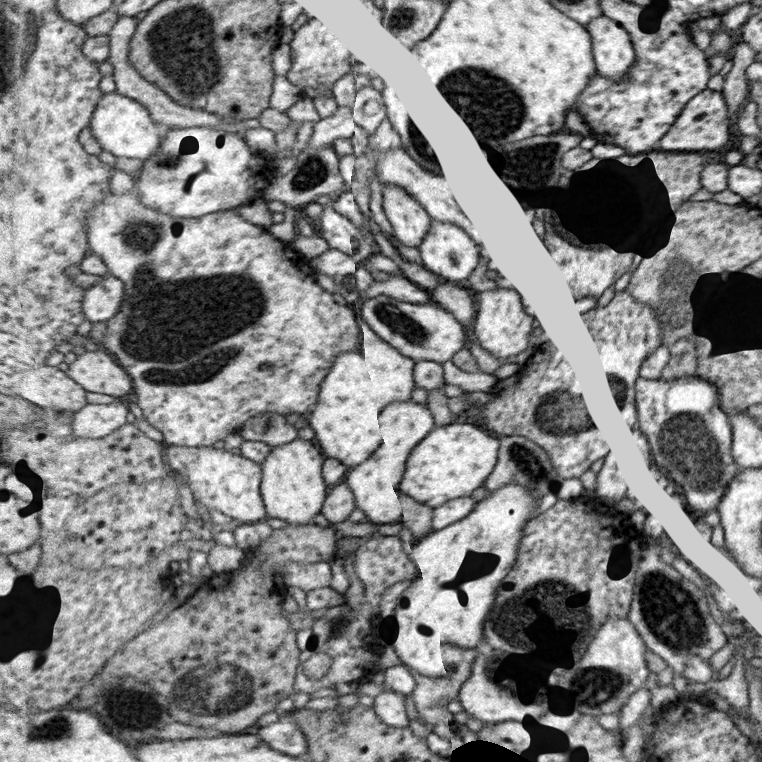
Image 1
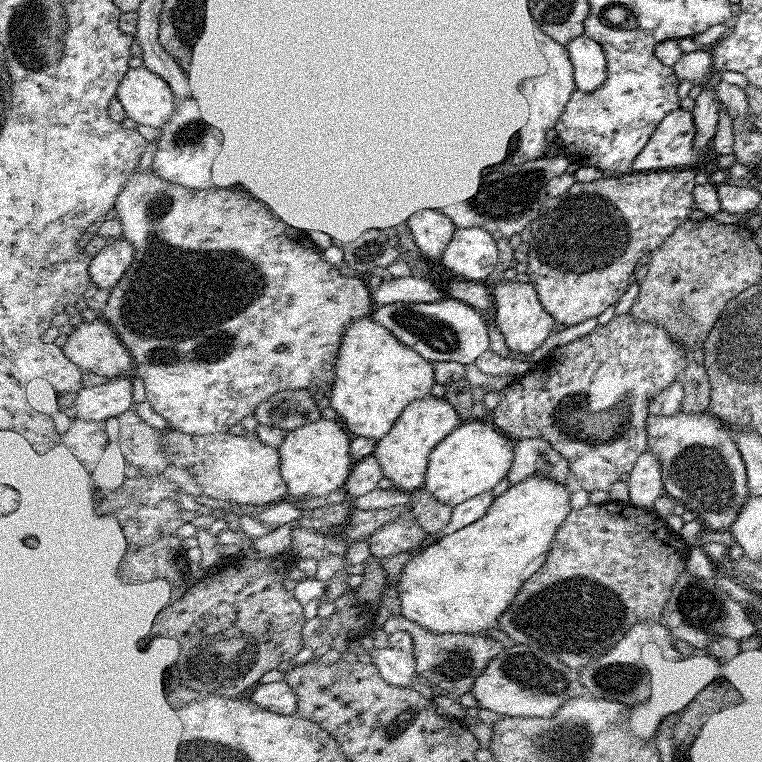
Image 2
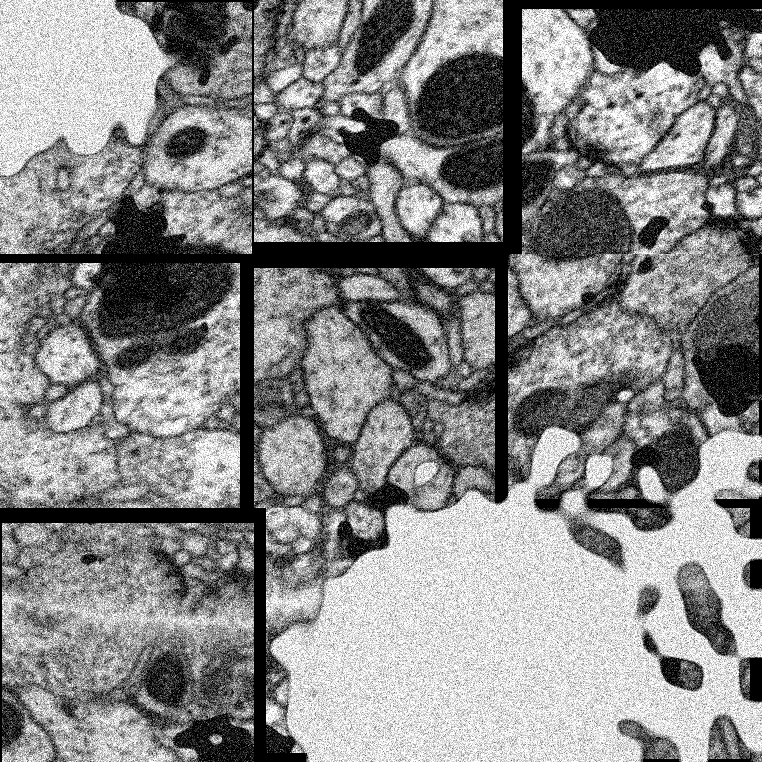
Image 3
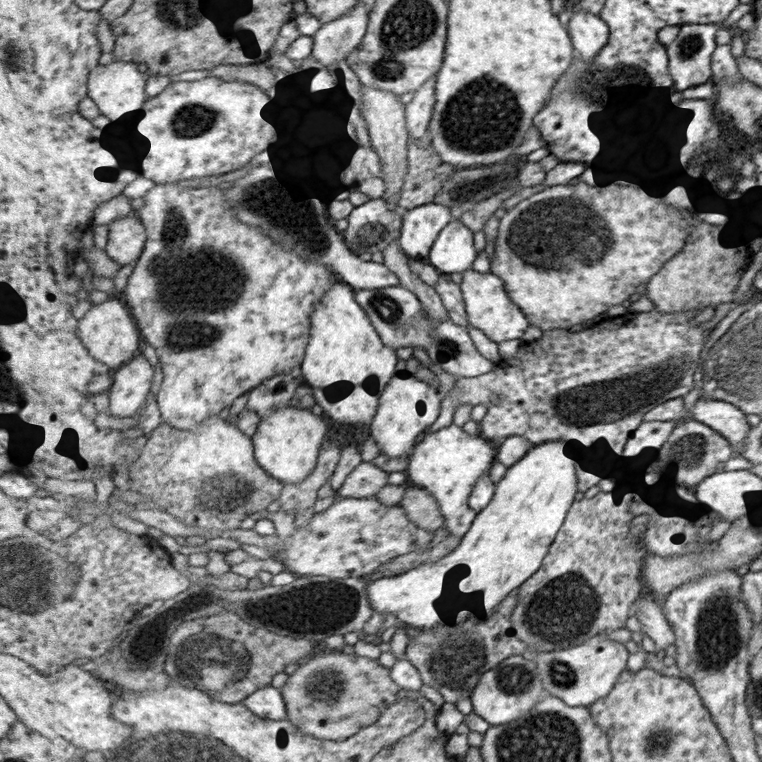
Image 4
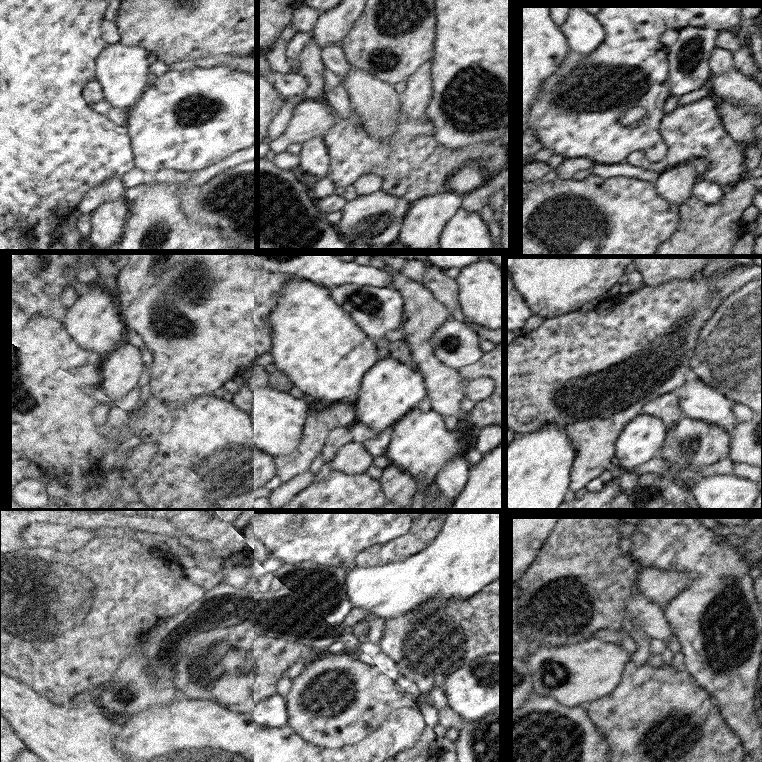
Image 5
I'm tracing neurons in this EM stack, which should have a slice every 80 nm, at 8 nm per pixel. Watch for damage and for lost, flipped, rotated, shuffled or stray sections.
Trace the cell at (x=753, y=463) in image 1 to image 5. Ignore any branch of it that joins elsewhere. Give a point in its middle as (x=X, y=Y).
(x=698, y=400)

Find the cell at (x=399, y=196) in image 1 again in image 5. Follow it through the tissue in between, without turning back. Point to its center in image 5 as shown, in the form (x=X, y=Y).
(x=426, y=222)

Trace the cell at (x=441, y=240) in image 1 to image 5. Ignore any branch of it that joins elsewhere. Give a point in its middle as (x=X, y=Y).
(x=468, y=238)

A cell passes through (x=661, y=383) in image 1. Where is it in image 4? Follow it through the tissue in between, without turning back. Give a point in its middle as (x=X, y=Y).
(x=694, y=453)

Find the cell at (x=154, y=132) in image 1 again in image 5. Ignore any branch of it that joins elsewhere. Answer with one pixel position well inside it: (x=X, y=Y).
(x=126, y=72)

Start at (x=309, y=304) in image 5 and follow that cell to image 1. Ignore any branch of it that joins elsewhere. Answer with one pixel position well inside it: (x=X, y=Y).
(x=360, y=408)

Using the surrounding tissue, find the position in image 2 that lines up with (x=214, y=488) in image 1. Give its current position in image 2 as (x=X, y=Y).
(x=231, y=477)

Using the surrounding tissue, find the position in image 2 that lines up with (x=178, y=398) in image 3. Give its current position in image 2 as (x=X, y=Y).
(x=203, y=398)

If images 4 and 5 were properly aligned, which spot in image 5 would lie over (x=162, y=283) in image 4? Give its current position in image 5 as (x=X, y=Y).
(x=151, y=279)

